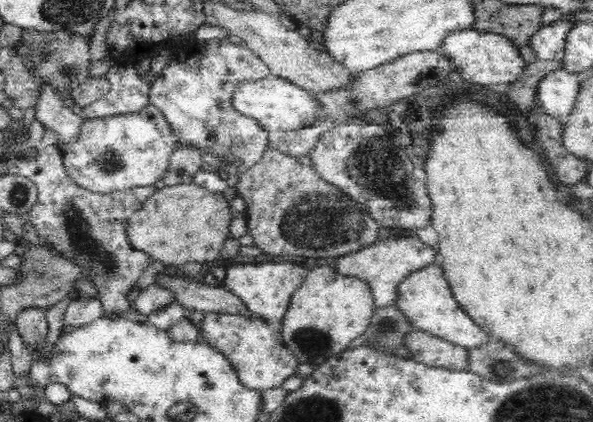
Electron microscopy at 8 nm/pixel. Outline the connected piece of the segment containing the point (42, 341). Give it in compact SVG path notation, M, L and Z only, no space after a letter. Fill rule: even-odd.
M26 309L18 315L16 323L18 334L28 349L42 349L47 345L50 322L46 316L46 309Z

